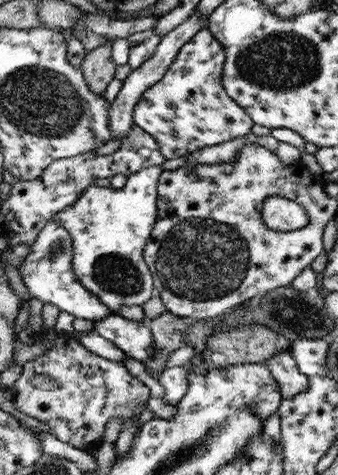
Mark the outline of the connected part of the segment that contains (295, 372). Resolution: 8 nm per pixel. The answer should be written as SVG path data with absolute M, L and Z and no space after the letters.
M290 350L273 355L264 364L269 366L270 373L280 385L282 399L297 396L309 387L309 376L297 368L297 361L293 358Z

